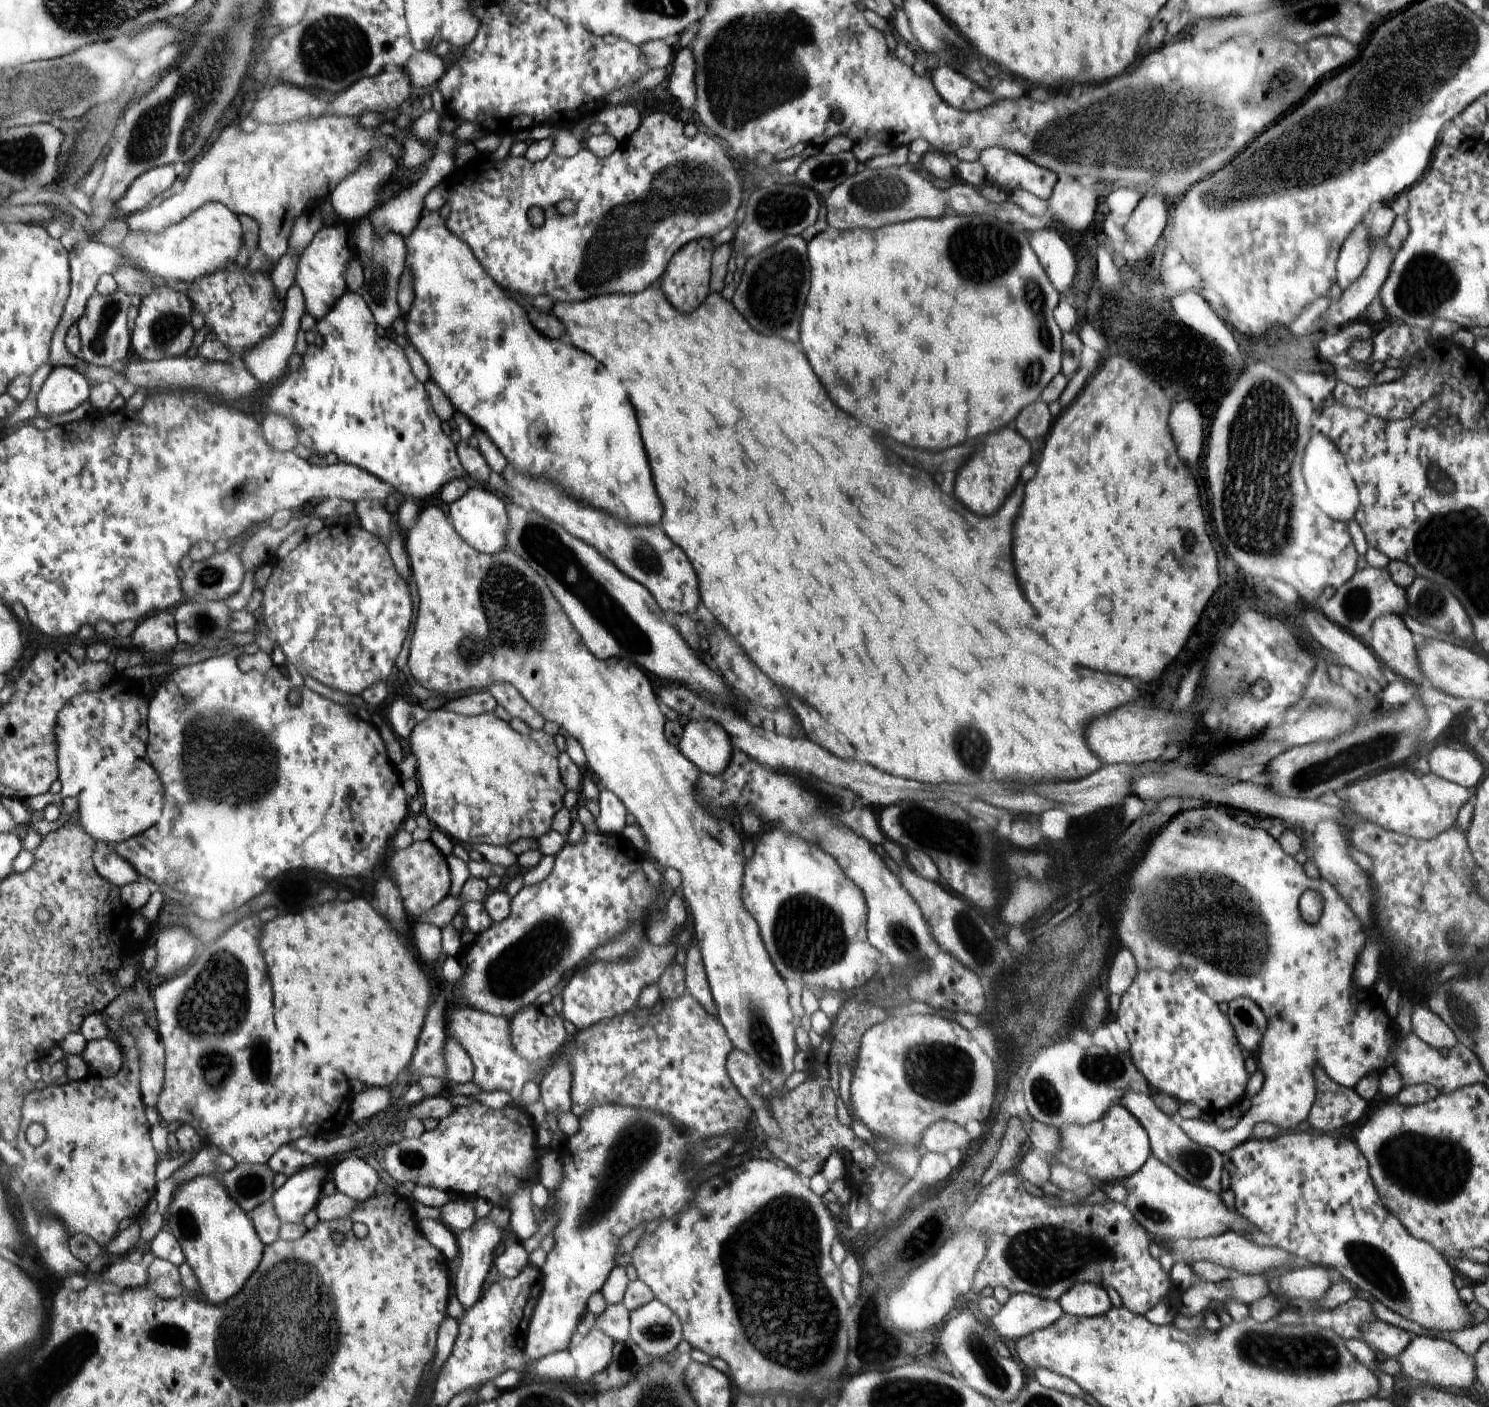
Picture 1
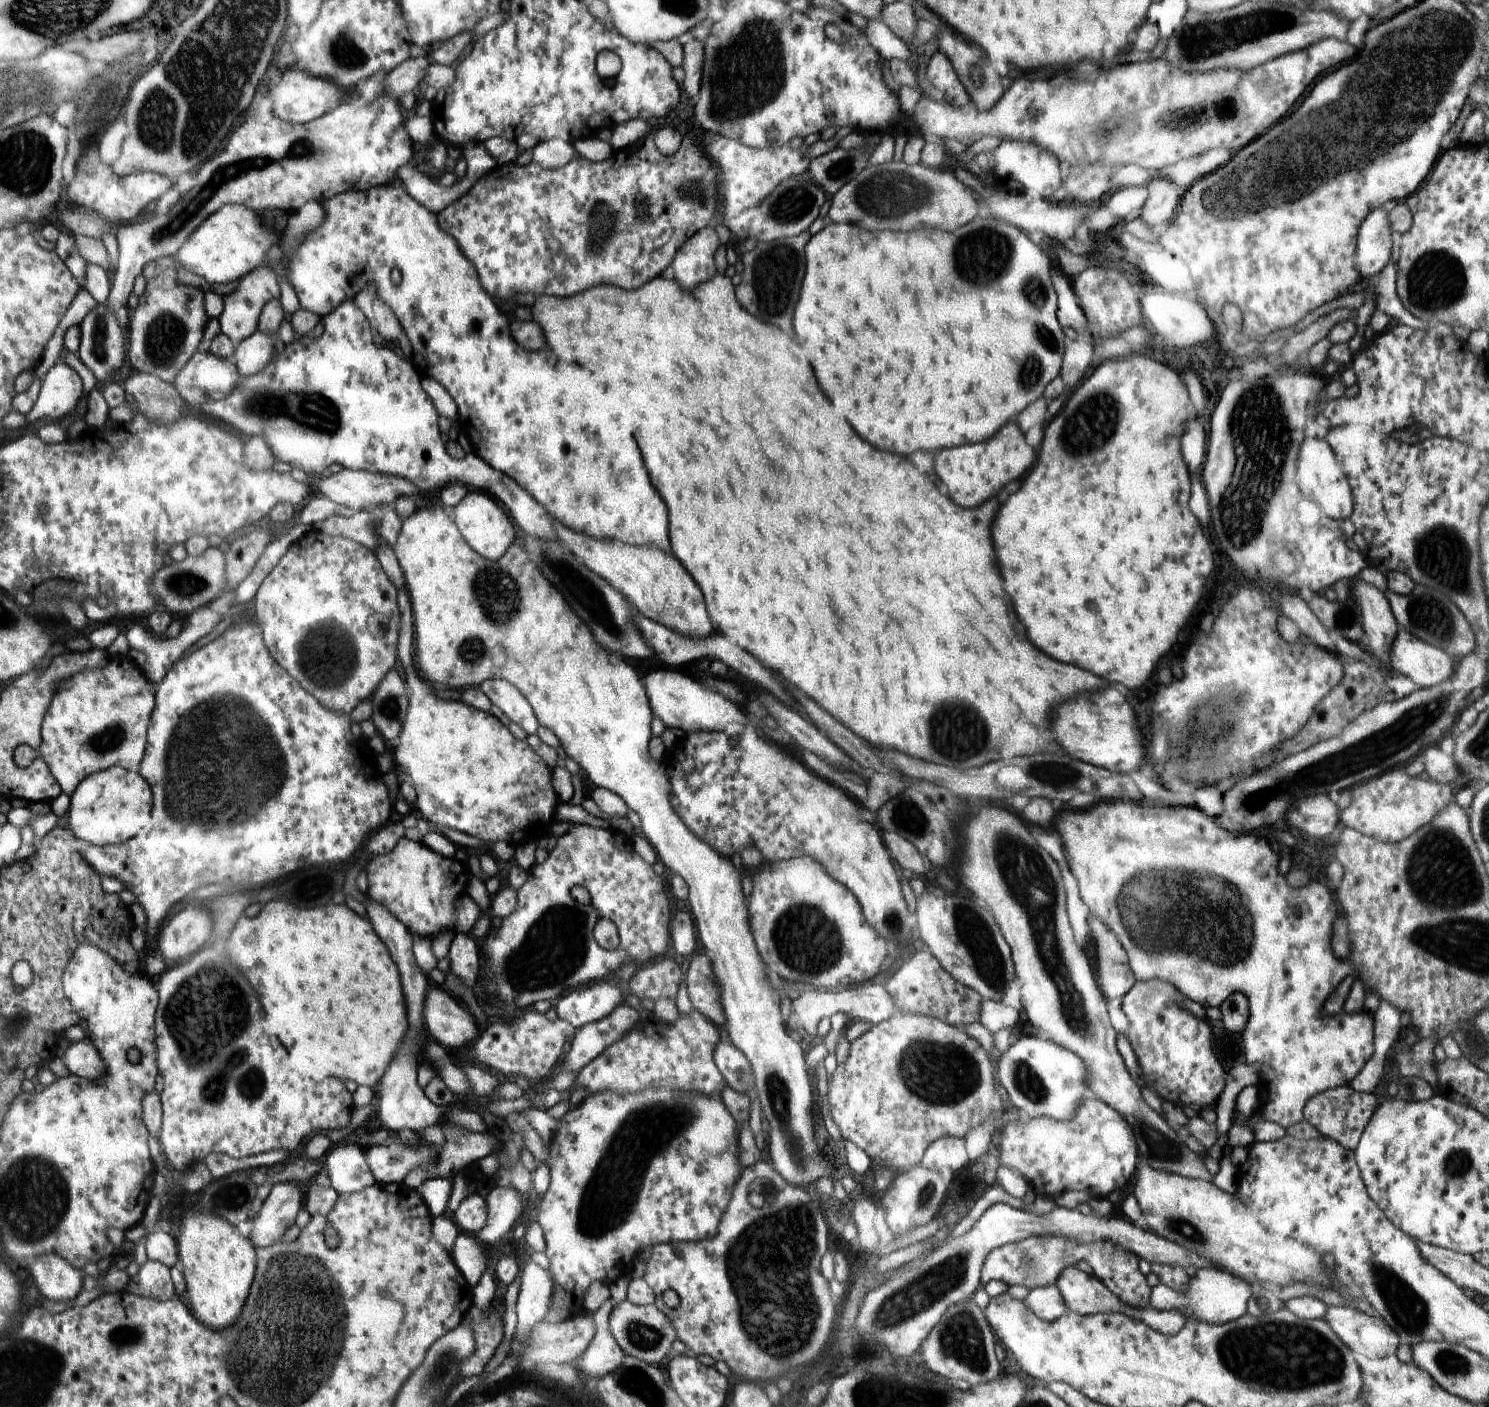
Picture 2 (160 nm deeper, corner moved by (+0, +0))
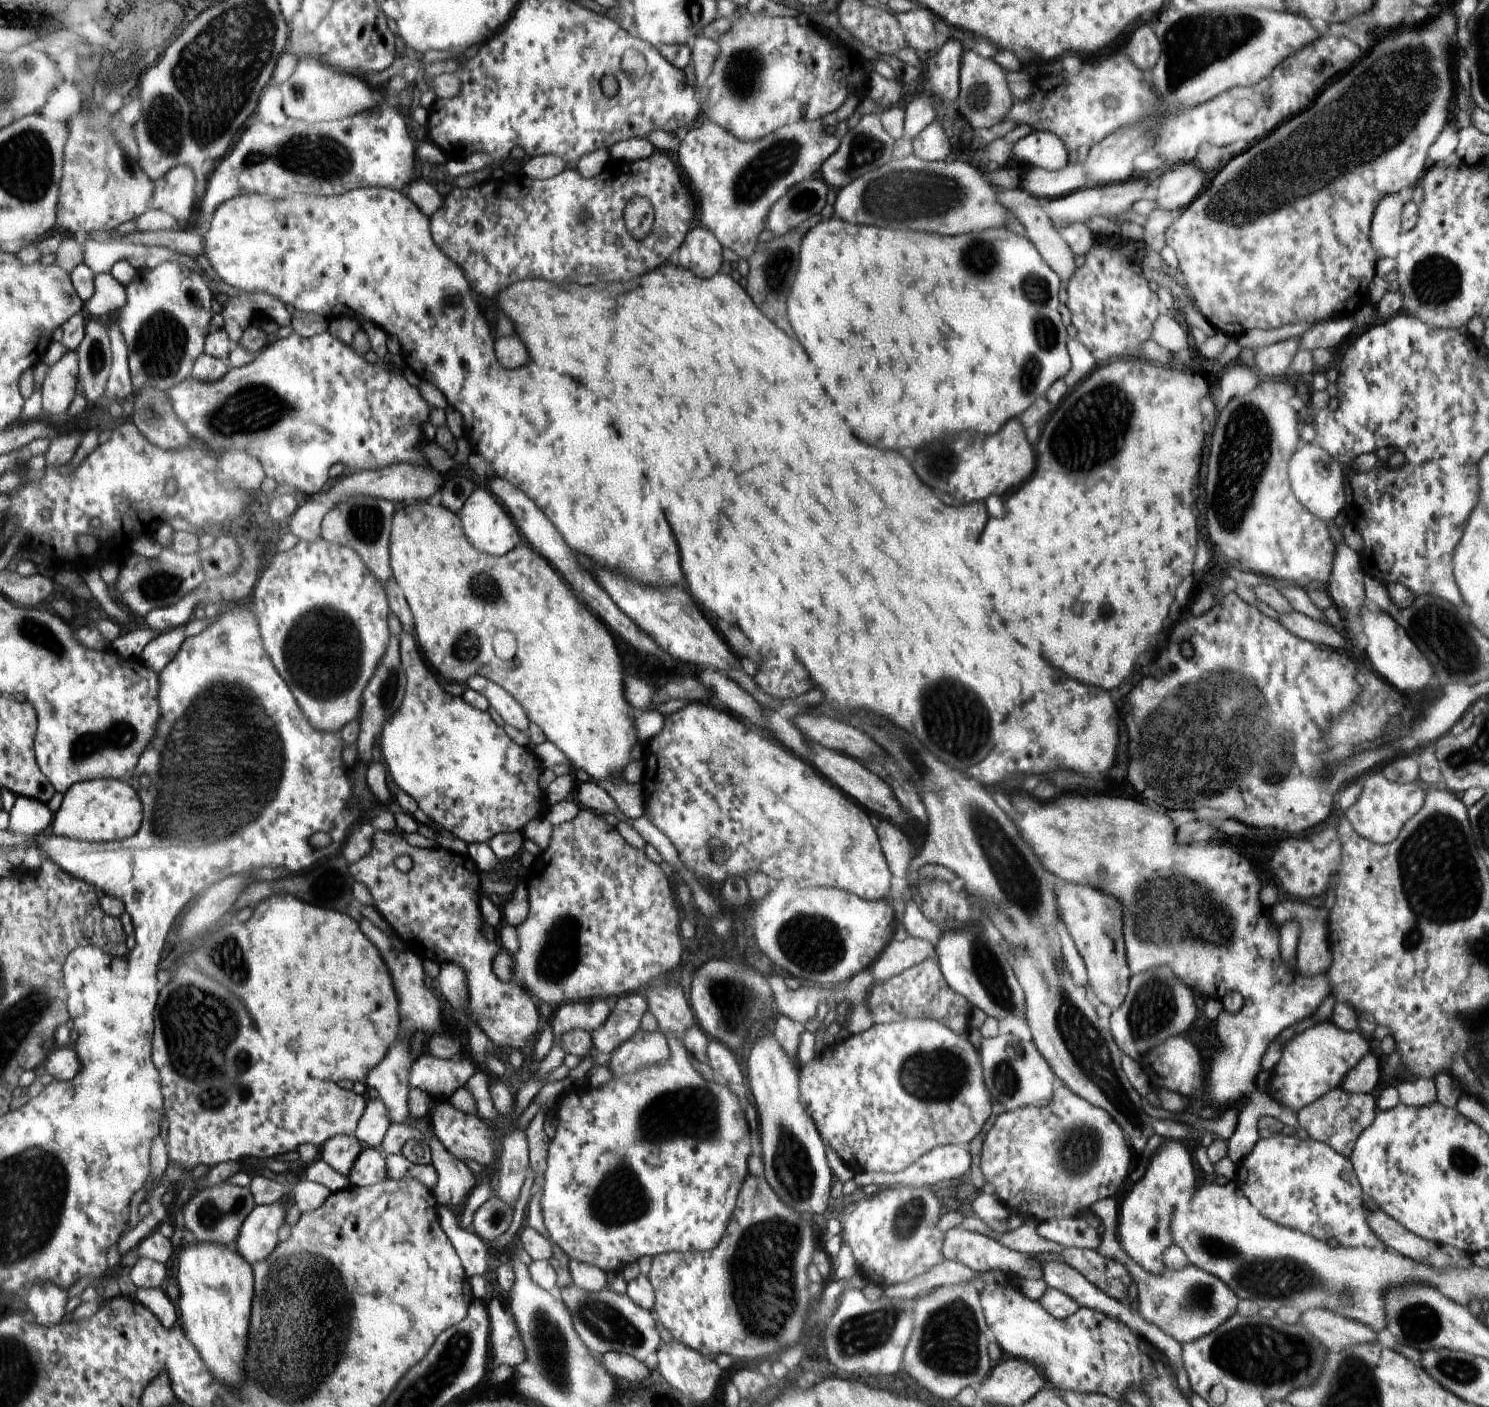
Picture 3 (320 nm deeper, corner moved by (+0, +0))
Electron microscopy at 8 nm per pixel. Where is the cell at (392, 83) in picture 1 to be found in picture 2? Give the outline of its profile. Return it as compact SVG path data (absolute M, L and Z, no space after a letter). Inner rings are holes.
M428 56L418 58L408 58L399 65L398 68L391 70L382 78L385 92L401 97L404 92L411 91L417 86L418 82L424 78L427 68L432 64L431 58Z

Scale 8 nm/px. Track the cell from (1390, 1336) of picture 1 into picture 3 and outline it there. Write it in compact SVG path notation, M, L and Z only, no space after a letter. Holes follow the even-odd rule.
M1326 1309L1305 1310L1299 1322L1325 1349L1334 1352L1350 1345L1372 1344L1377 1340L1377 1333L1371 1328Z

